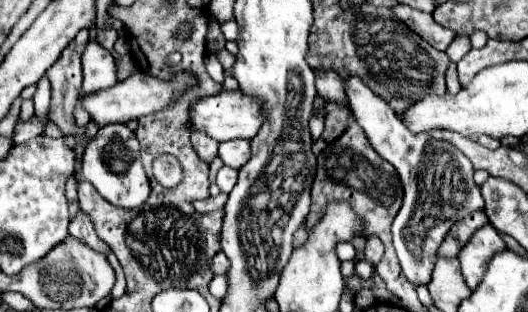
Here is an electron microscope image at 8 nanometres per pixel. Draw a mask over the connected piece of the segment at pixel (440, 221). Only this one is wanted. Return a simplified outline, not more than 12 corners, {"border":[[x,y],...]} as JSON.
{"border":[[359,77],[343,85],[371,147],[401,177],[391,233],[429,285],[451,225],[485,209],[455,145],[413,135]]}

